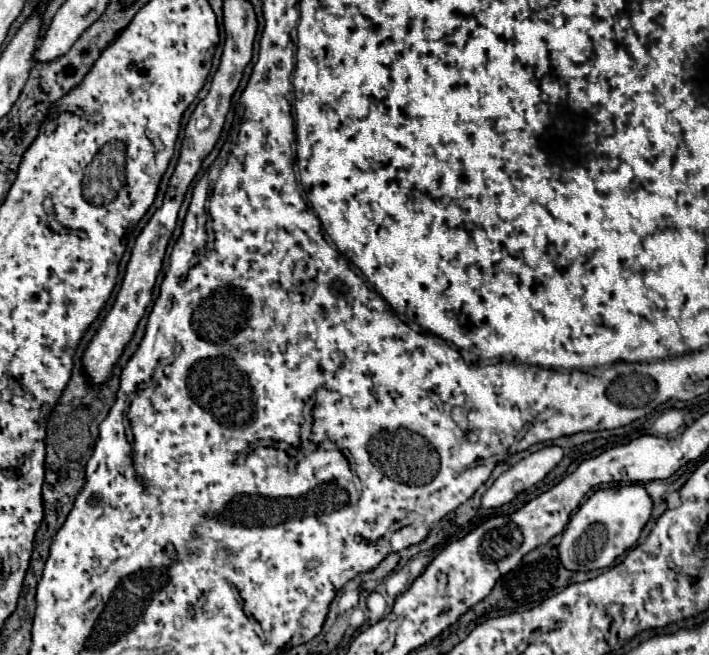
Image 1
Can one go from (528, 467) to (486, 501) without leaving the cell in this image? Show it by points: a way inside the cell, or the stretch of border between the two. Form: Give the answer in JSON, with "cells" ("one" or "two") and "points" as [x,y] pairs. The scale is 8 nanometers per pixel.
{"cells":"one","points":[[519,473]]}

